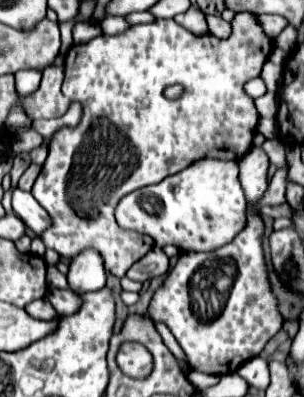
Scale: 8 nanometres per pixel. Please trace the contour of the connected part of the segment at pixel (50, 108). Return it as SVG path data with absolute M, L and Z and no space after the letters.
M46 68L44 70L40 88L24 100L24 108L32 116L32 120L60 118L62 114L66 114L70 100L66 100L60 92L62 78L64 78L62 68Z

